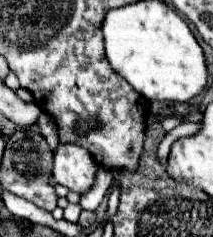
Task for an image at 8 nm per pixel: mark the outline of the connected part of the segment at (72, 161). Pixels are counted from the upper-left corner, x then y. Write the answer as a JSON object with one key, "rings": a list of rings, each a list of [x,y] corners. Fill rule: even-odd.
{"rings":[[[59,144],[53,162],[53,178],[57,184],[67,186],[77,194],[85,194],[95,184],[95,174],[97,164],[85,148]]]}

